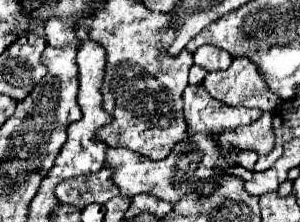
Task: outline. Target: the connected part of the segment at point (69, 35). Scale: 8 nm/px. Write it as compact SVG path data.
M49 17L45 23L45 35L47 35L47 43L51 47L61 47L65 43L69 45L79 45L79 39L75 35L75 29L71 23L59 19L59 17Z

